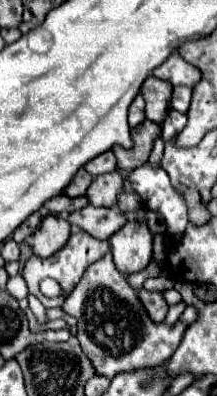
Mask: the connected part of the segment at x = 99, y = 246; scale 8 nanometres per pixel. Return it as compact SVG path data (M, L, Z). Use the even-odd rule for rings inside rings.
M75 229L73 235L71 235L71 239L69 239L69 243L67 243L59 253L47 257L47 259L31 257L31 259L25 263L21 275L23 275L23 279L27 281L29 293L33 293L45 307L61 307L63 301L65 301L65 297L73 291L73 285L77 285L77 281L81 281L85 269L87 269L89 265L93 265L97 259L101 259L107 251L109 251L109 241L97 241L95 237L89 237L89 233L85 233L85 231L81 231L81 229ZM47 277L55 279L55 281L61 285L63 293L61 293L59 297L53 297L53 299L51 299L51 297L45 297L45 295L39 291L39 283L41 283L43 279L47 279Z

